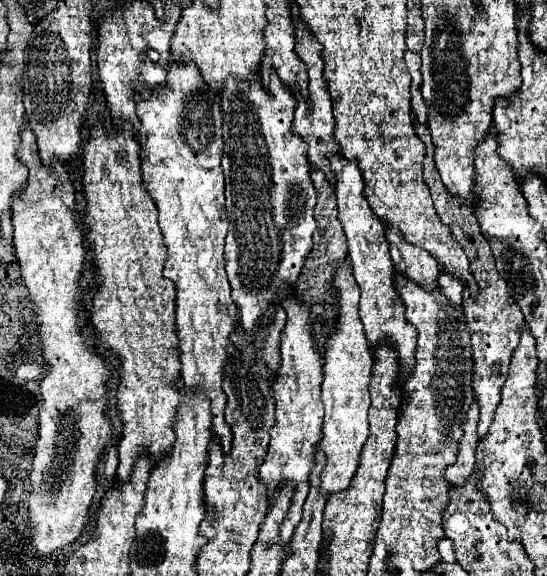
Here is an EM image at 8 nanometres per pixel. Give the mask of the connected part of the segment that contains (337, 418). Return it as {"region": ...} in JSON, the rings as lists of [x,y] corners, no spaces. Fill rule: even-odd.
{"region":[[[349,260],[337,270],[335,276],[335,288],[339,288],[339,324],[337,332],[327,340],[325,350],[325,366],[323,366],[323,406],[325,406],[325,422],[323,422],[323,440],[321,450],[325,452],[327,464],[321,472],[321,484],[319,492],[325,496],[343,492],[359,466],[359,454],[361,448],[369,436],[369,380],[371,380],[371,368],[373,368],[373,356],[369,352],[369,344],[363,332],[363,324],[359,318],[359,286],[355,284],[355,278],[351,276],[351,264]]]}

